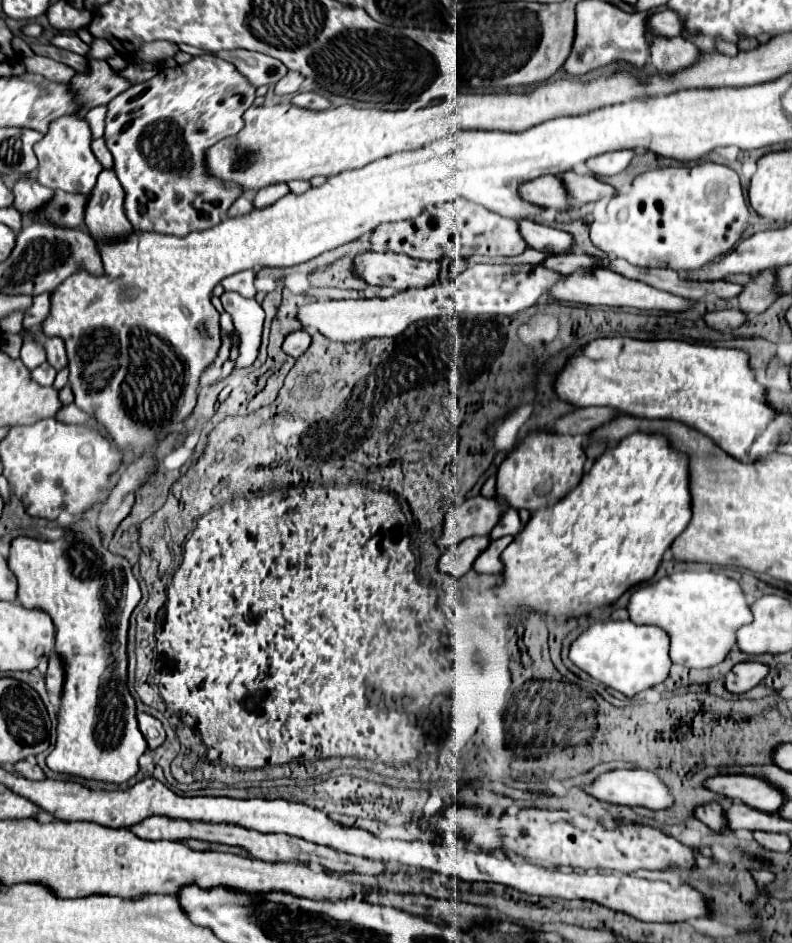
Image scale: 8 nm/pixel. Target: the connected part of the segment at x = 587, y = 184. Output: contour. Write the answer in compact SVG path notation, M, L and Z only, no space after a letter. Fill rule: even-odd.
M565 171L559 175L559 179L567 183L567 191L571 191L571 199L575 199L575 203L589 203L617 195L617 191L611 185L601 183L593 175L579 175L575 171Z

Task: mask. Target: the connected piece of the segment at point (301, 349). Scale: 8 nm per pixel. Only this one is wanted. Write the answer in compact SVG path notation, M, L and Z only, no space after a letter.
M305 329L293 331L291 335L287 335L287 339L285 339L285 343L283 343L283 351L285 351L287 355L291 355L291 357L297 359L297 357L301 357L301 355L307 351L309 343L311 343L311 335L309 335Z

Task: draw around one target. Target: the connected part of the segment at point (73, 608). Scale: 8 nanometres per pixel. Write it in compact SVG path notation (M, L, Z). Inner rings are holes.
M75 519L65 535L57 541L39 541L31 537L17 537L11 543L9 569L19 581L19 603L27 609L45 609L55 623L55 646L48 660L47 689L61 693L57 743L47 757L47 765L59 773L81 775L85 779L99 779L111 783L129 781L139 765L139 757L147 749L139 725L135 721L135 701L127 689L127 631L129 617L141 601L141 589L131 573L131 565L123 557L115 557L103 547L101 535L87 519Z

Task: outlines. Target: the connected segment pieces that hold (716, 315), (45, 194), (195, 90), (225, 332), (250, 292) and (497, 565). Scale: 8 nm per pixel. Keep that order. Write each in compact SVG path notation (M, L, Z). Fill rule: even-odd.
M723 309L723 311L711 311L703 315L705 323L721 333L733 331L739 325L743 325L743 321L747 321L747 315L743 315L739 309Z
M17 181L13 187L13 207L17 211L21 211L23 221L37 221L37 213L43 205L43 201L47 203L53 195L51 189L39 185L37 181Z
M201 55L193 57L191 63L173 69L159 69L151 81L131 85L107 105L105 141L115 159L113 169L125 191L125 215L135 231L183 237L191 231L203 231L221 223L223 213L247 191L239 191L239 187L223 187L219 179L207 175L205 155L217 141L235 135L243 127L243 111L253 105L253 99L255 87L251 87L231 63Z
M227 312L220 315L219 327L221 327L221 341L225 341L225 337L229 337L231 339L231 349L237 347L239 345L239 339L235 335L235 327L231 316Z
M243 271L243 273L235 273L233 277L229 279L223 279L221 285L227 289L227 291L235 291L247 299L255 297L257 289L255 289L255 271Z
M503 537L497 541L491 541L489 547L475 559L473 569L477 573L487 573L487 575L499 575L503 571L503 563L501 563L501 553L505 551L505 547L513 541L513 537Z

